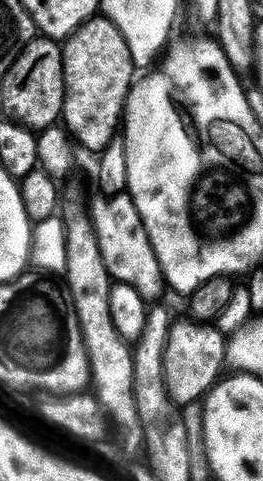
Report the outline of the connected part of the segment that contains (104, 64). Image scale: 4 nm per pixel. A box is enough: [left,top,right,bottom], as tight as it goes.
[63,17,135,151]

